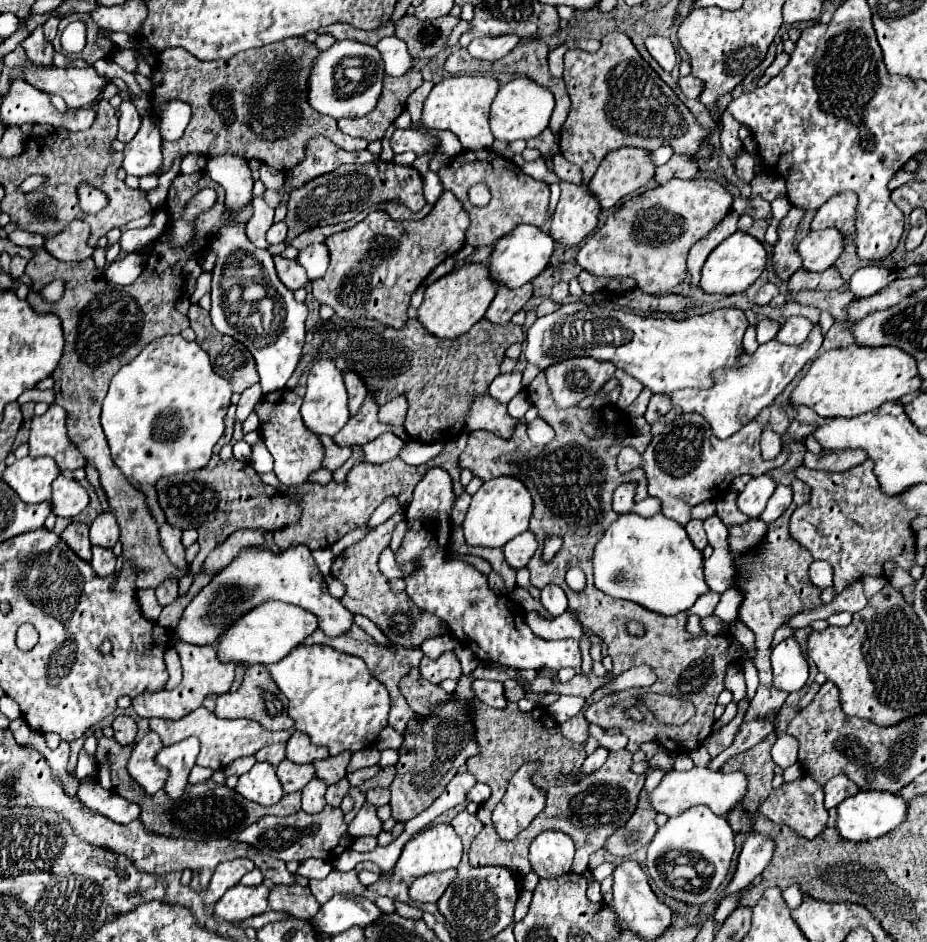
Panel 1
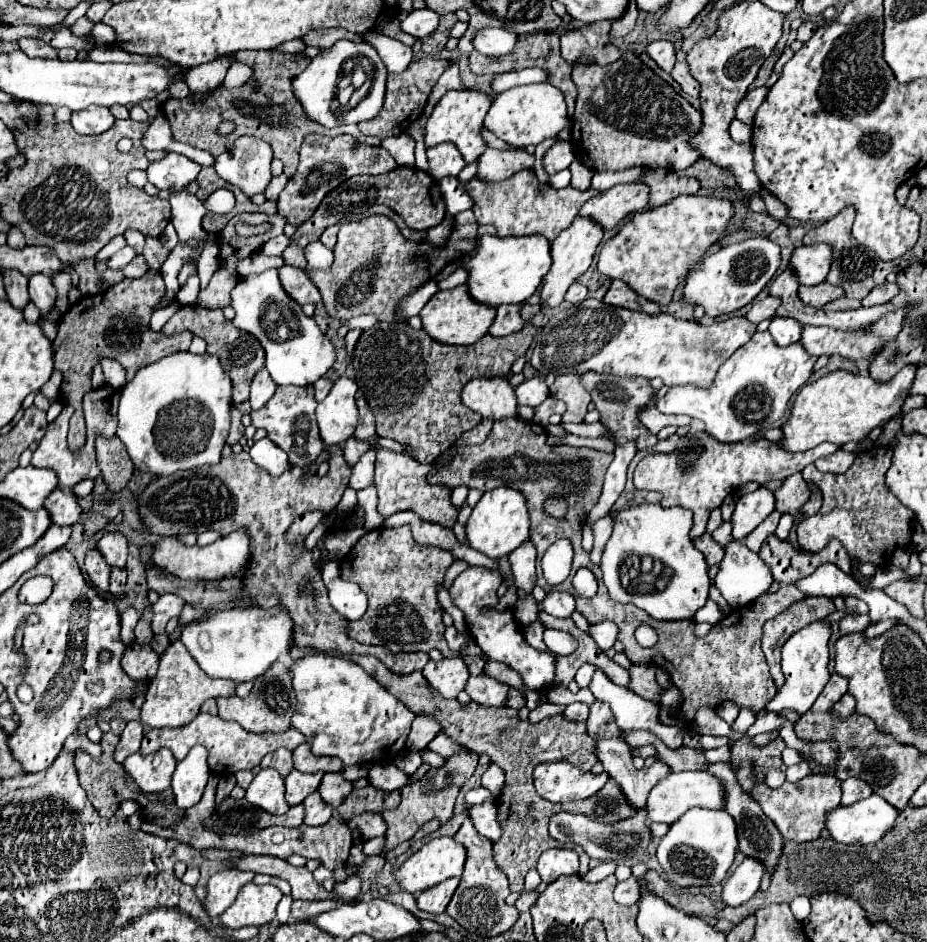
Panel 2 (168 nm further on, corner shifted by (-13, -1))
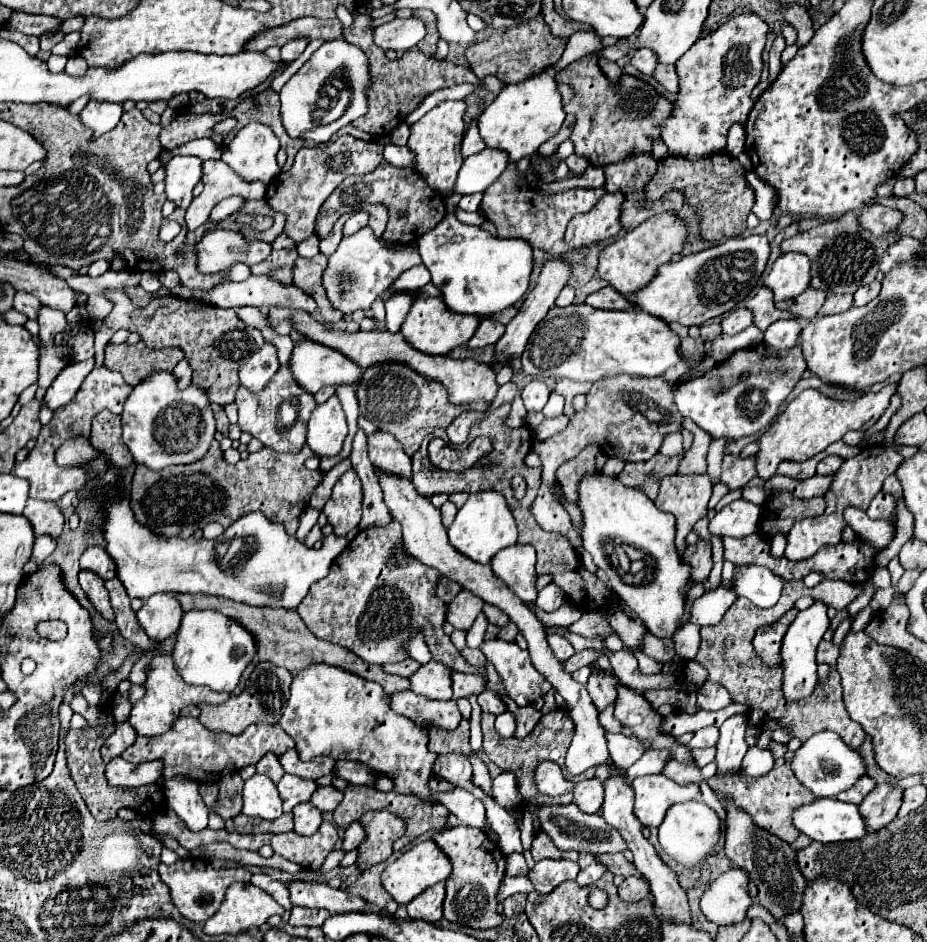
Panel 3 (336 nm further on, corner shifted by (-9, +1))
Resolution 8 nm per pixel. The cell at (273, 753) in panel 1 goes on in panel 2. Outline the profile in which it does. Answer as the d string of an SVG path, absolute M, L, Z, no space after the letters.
M277 749L273 753L267 753L261 761L261 767L273 767L279 771L281 777L287 777L293 771L293 761L291 761L291 751L289 749Z

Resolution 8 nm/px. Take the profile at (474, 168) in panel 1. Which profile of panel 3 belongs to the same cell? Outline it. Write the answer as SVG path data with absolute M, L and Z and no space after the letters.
M509 163L503 175L483 191L483 201L481 201L481 211L489 221L495 223L497 227L497 237L509 239L509 237L519 237L525 239L533 245L533 249L545 249L549 251L557 241L563 239L565 227L569 219L577 213L589 211L601 197L605 195L605 187L597 189L583 189L575 187L563 193L541 193L531 189L529 185L519 183L519 173L517 173L517 163Z

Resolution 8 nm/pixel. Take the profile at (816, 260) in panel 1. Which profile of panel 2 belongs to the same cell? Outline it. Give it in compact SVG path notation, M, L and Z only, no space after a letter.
M817 243L811 247L795 247L789 259L789 269L797 275L799 285L819 285L825 281L825 275L831 267L831 247Z

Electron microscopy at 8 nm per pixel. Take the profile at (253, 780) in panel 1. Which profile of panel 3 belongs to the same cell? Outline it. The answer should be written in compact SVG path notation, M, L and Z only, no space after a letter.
M255 773L245 781L243 787L243 813L251 817L261 817L261 819L277 819L281 817L281 797L275 787L275 783L265 777Z

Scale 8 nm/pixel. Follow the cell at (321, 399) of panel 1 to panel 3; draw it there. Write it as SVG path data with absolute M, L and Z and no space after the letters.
M337 395L329 397L325 403L317 405L309 419L307 445L315 455L337 455L347 437L347 419Z

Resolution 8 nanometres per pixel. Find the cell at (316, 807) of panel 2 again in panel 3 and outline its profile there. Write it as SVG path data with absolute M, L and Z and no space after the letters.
M299 803L293 809L293 817L295 817L295 833L299 835L313 835L323 821L321 811L313 803Z

